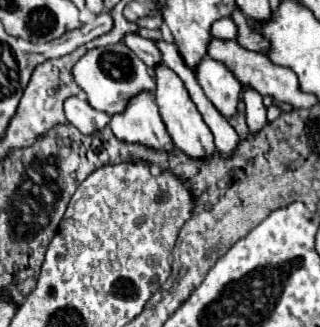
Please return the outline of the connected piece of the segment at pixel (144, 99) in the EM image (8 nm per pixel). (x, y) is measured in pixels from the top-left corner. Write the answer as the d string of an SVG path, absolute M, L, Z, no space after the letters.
M150 94L132 98L124 112L114 114L110 130L120 142L142 144L156 152L170 154L174 144L158 114L158 106Z

